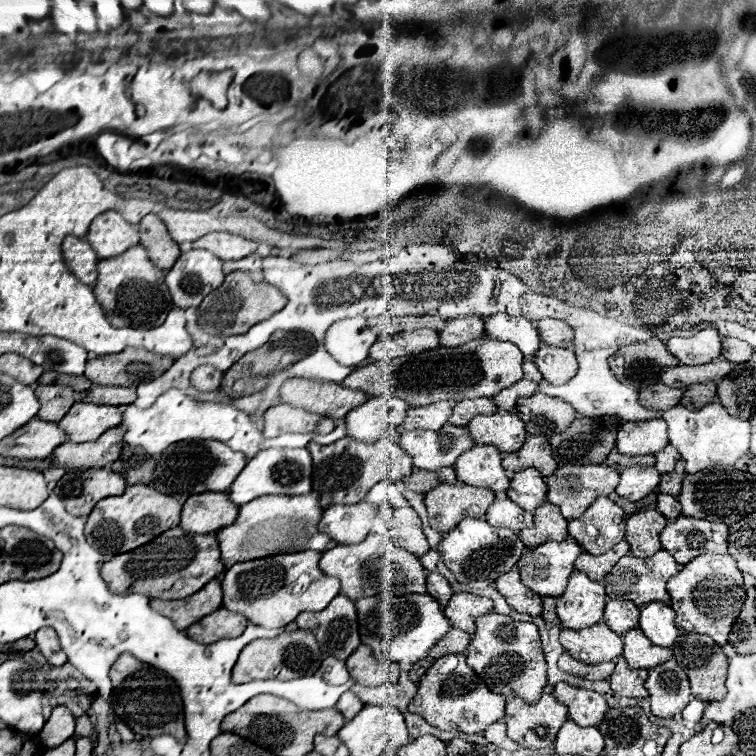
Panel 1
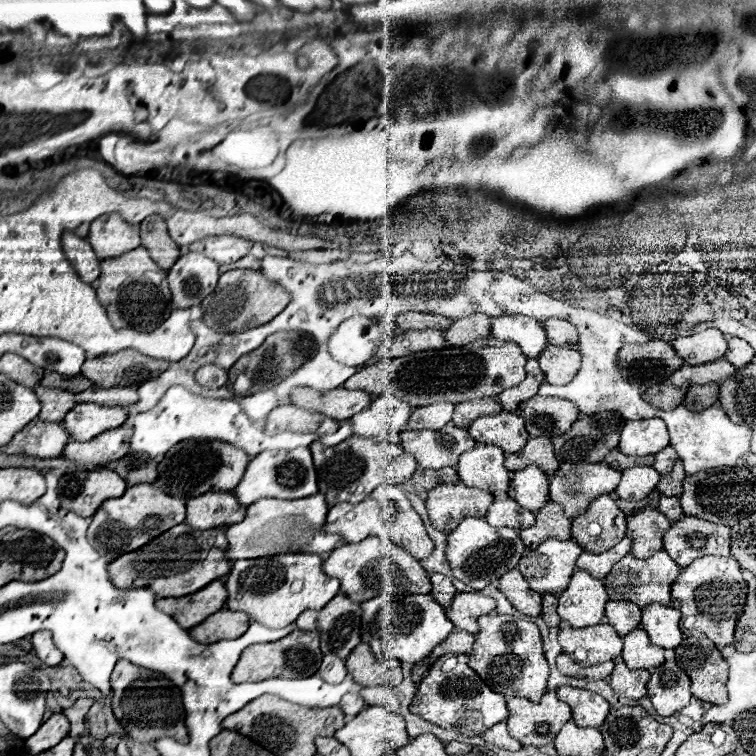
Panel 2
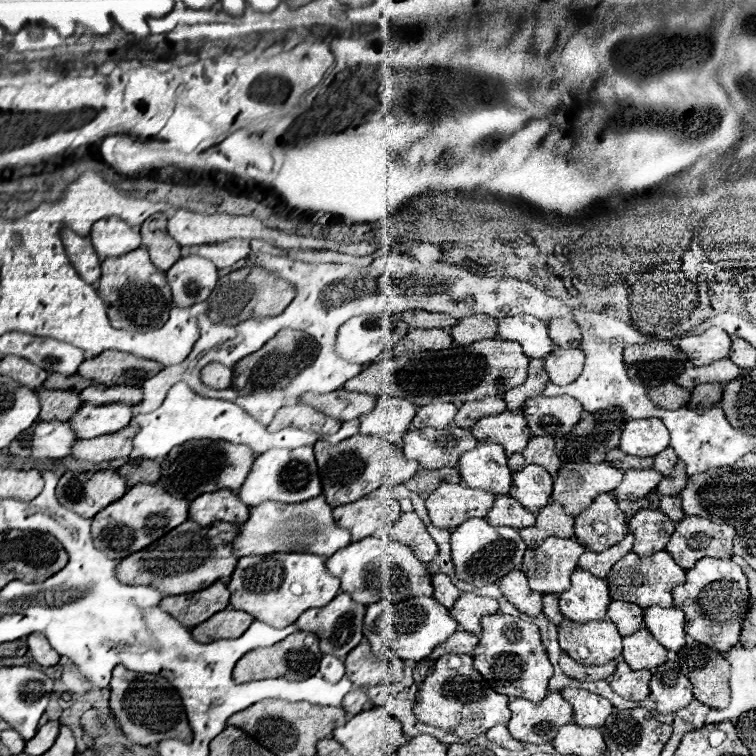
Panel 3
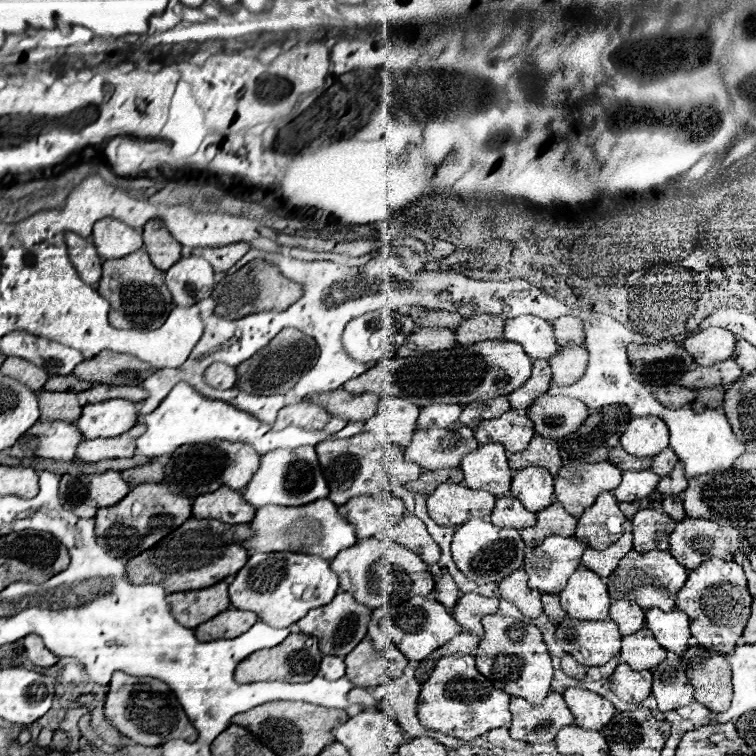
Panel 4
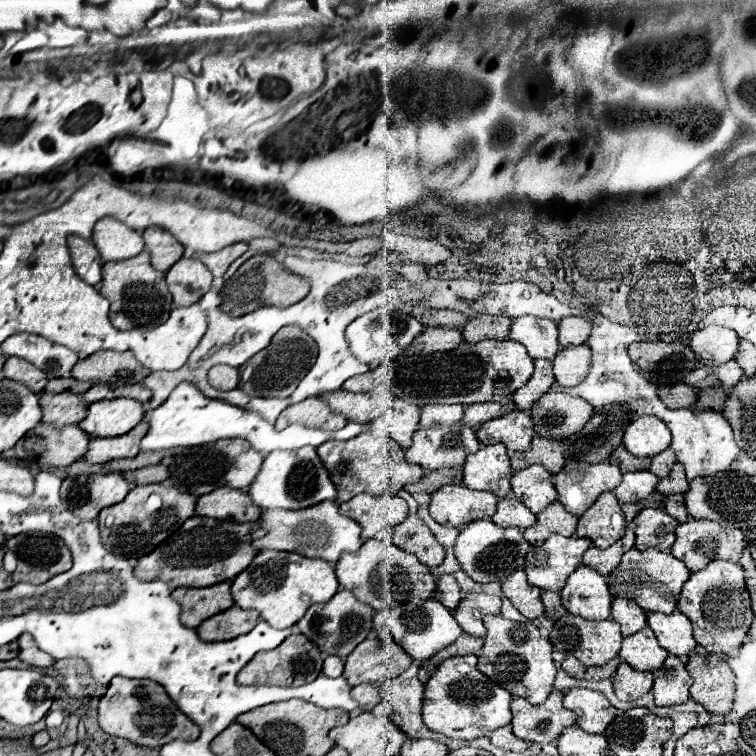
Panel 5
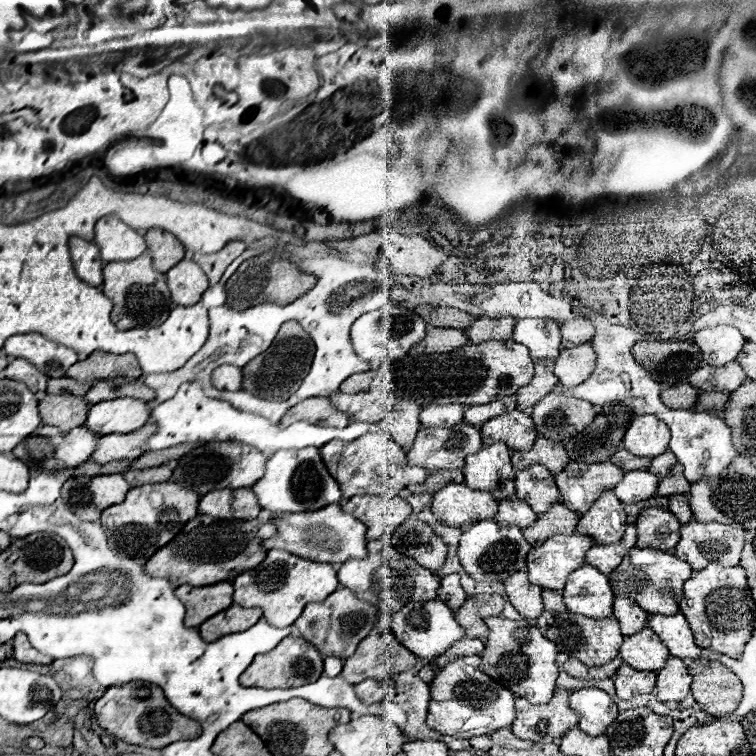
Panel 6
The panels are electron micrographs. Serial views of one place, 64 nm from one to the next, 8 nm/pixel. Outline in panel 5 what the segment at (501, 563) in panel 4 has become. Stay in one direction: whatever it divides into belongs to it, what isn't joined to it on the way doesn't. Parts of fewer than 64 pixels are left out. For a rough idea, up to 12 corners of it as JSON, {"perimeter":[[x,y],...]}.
{"perimeter":[[474,520],[454,550],[474,582],[524,568],[520,528]]}

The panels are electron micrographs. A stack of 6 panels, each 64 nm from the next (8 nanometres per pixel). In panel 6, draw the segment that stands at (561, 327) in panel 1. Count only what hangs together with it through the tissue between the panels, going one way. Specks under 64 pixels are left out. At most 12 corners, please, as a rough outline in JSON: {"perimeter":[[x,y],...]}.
{"perimeter":[[588,318],[562,324],[562,348],[590,342],[594,324]]}

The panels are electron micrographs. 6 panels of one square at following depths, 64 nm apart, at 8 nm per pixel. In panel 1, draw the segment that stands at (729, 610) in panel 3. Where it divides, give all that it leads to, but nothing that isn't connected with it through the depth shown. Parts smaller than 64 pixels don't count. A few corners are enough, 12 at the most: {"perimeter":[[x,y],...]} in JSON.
{"perimeter":[[704,554],[668,580],[676,626],[720,646],[744,606],[732,556]]}

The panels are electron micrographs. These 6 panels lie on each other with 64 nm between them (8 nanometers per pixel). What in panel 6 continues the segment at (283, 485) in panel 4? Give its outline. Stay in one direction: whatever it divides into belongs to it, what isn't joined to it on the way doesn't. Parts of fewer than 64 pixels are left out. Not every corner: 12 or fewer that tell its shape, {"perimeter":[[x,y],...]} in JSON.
{"perimeter":[[280,450],[252,486],[270,512],[342,500],[320,450]]}

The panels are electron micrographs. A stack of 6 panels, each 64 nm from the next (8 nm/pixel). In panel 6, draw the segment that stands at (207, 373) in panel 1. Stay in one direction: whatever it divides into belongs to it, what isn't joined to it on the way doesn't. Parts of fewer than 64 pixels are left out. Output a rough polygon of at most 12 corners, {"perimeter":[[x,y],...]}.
{"perimeter":[[220,366],[212,382],[220,390],[242,390],[242,368]]}

